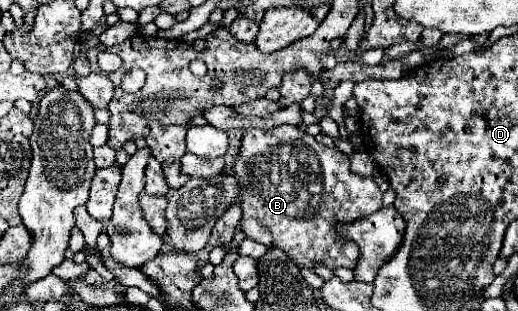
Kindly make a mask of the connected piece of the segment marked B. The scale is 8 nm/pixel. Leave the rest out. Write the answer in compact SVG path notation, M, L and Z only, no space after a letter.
M288 124L276 126L276 128L272 128L272 130L246 130L246 132L244 132L244 138L242 138L242 150L240 150L236 159L232 174L222 172L222 174L218 174L218 176L214 176L214 178L208 178L208 180L204 180L204 178L190 178L184 186L180 186L178 190L172 190L172 192L168 194L168 208L166 208L166 222L168 222L168 226L166 226L166 236L172 240L174 250L176 250L176 252L198 252L198 250L202 250L202 248L206 246L208 238L210 238L210 230L212 230L216 218L228 208L228 204L232 204L232 202L236 200L236 196L238 196L240 208L242 208L242 212L244 212L244 216L242 216L242 230L244 230L244 234L246 234L248 238L252 238L252 240L256 240L256 242L262 242L262 244L266 244L268 248L276 246L276 248L284 250L296 266L308 266L308 268L312 268L314 262L320 262L320 264L324 264L324 266L328 266L328 268L332 268L332 270L338 268L338 266L354 268L354 264L356 264L356 260L358 260L358 248L354 246L354 242L340 242L338 236L336 236L336 232L334 232L334 226L336 226L338 222L352 222L352 220L356 220L356 218L362 218L362 216L372 214L372 212L376 212L376 210L382 208L382 192L378 190L374 178L372 178L372 176L362 178L362 176L354 174L354 172L350 170L350 156L344 154L344 152L340 152L338 148L328 148L328 146L324 146L322 142L318 142L314 136L310 136L306 130L302 130L302 128L298 128L298 126L288 126Z

